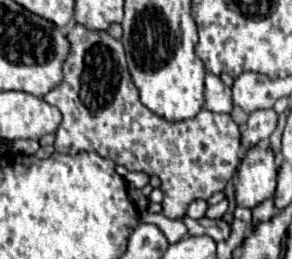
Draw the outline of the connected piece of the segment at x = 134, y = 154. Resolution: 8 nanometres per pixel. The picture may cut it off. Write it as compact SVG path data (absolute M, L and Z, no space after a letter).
M74 25L68 31L68 41L72 43L68 59L64 63L64 81L44 95L44 101L58 107L62 113L62 123L56 129L54 149L64 155L76 155L78 151L94 151L106 159L112 159L118 165L124 165L128 171L144 171L148 175L158 175L164 191L162 213L170 219L180 219L186 215L186 207L194 199L208 201L214 193L224 191L226 183L234 175L240 157L240 127L232 121L230 115L218 115L208 109L202 109L196 117L184 121L168 121L158 117L148 107L142 105L138 89L128 73L124 47L118 39L110 37L106 31L90 31L82 25Z

